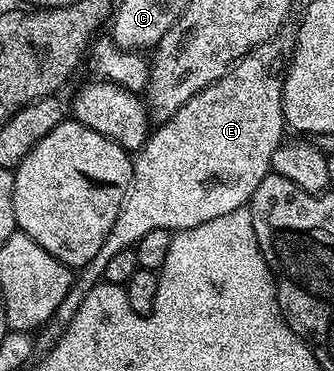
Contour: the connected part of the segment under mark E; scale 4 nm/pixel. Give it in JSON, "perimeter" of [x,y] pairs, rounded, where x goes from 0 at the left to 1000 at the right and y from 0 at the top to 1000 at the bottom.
{"perimeter":[[[871,46],[829,81],[826,94],[766,124],[728,156],[713,159],[680,199],[650,213],[584,256],[557,283],[542,286],[494,332],[473,334],[437,375],[431,394],[407,410],[398,429],[392,485],[383,488],[380,520],[344,601],[320,628],[308,666],[243,720],[222,744],[216,774],[180,814],[177,833],[144,871],[102,906],[102,949],[126,957],[150,946],[177,908],[198,895],[198,881],[225,854],[228,836],[249,822],[251,803],[272,779],[311,755],[320,712],[374,666],[407,663],[410,650],[455,617],[488,617],[509,628],[581,615],[614,596],[641,593],[671,574],[701,571],[743,550],[778,488],[811,461],[811,423],[823,402],[850,377],[850,310],[844,305],[844,229],[862,167],[877,154],[880,127],[892,111],[898,54]]]}

